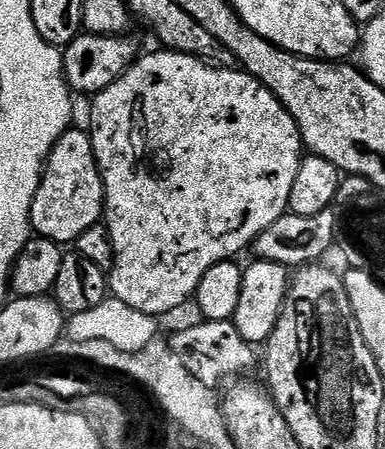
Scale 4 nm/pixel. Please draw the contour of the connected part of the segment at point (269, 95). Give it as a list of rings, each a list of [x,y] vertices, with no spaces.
[[[158,48],[155,54],[143,53],[141,57],[135,61],[133,66],[129,68],[112,83],[108,88],[104,88],[99,94],[93,95],[92,102],[94,107],[90,110],[90,126],[88,125],[88,133],[92,144],[94,145],[94,158],[98,161],[98,171],[102,174],[102,183],[106,189],[106,205],[104,207],[104,224],[110,229],[112,236],[112,244],[114,245],[114,268],[108,274],[108,290],[113,297],[118,298],[124,304],[128,304],[128,308],[136,308],[136,312],[144,312],[145,314],[153,314],[159,316],[164,312],[169,312],[172,308],[179,307],[185,301],[193,299],[198,293],[198,285],[200,280],[204,280],[204,272],[208,272],[208,268],[212,268],[212,264],[220,264],[221,262],[229,262],[242,249],[249,247],[258,239],[260,232],[267,230],[272,224],[276,224],[276,220],[280,220],[282,214],[287,213],[290,209],[290,197],[292,196],[292,184],[296,181],[296,172],[300,172],[300,164],[304,157],[304,147],[302,137],[298,131],[298,125],[294,117],[284,108],[284,104],[276,97],[276,95],[268,89],[260,80],[256,80],[252,75],[246,73],[241,68],[232,70],[221,70],[220,68],[212,68],[207,62],[201,62],[196,56],[188,56],[187,54],[178,54],[175,50]]]

